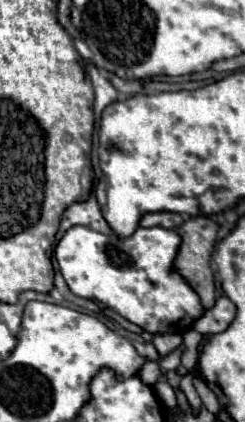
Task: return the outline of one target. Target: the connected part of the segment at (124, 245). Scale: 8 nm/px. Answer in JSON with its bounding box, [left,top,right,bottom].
[54,225,204,335]

